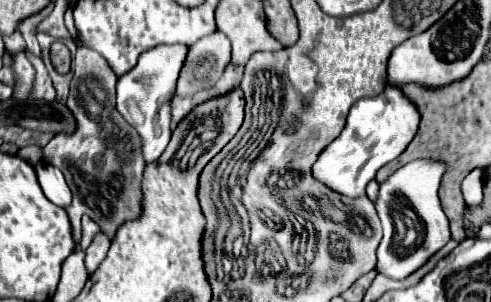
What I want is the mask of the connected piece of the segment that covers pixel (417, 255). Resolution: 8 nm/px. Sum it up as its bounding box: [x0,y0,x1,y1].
[376,159,450,279]

